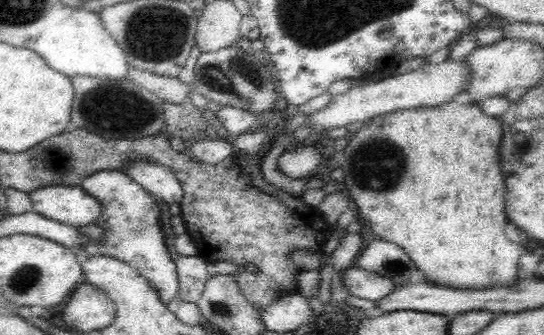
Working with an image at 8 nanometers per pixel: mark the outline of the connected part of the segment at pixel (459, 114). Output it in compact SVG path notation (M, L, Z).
M447 103L445 107L431 107L412 109L410 111L398 111L388 115L376 116L375 119L360 124L355 136L349 140L349 146L345 148L345 188L351 194L352 206L355 206L358 214L369 222L371 230L381 236L387 242L394 242L405 251L414 262L414 265L425 274L429 283L447 288L491 288L491 286L511 286L519 278L518 261L523 255L523 246L511 242L503 234L503 226L507 224L505 216L505 182L499 166L499 144L501 144L501 118L491 117L484 113L479 103Z

